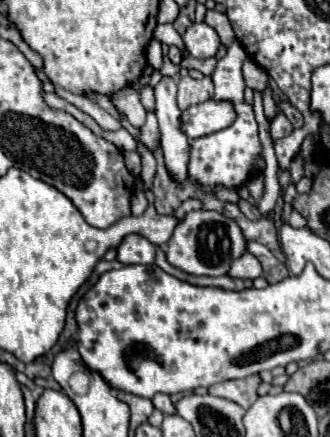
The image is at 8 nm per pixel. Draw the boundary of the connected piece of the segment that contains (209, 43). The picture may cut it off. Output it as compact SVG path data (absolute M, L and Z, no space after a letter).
M204 22L188 26L188 30L182 34L182 40L188 54L194 58L210 58L218 52L220 46L220 38L216 30Z

